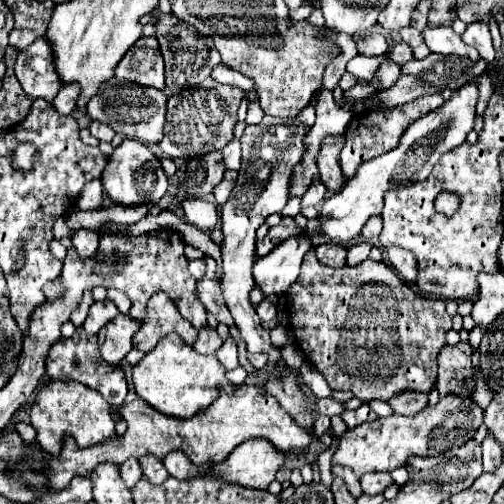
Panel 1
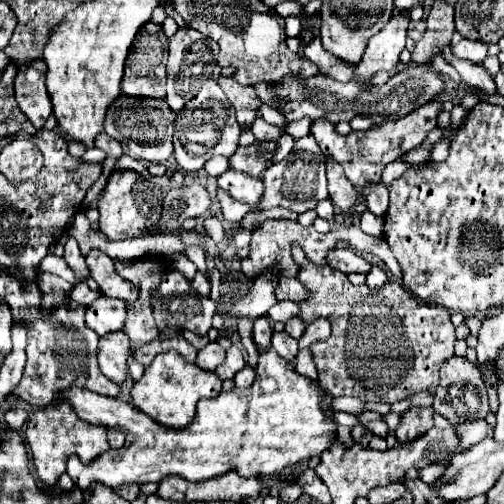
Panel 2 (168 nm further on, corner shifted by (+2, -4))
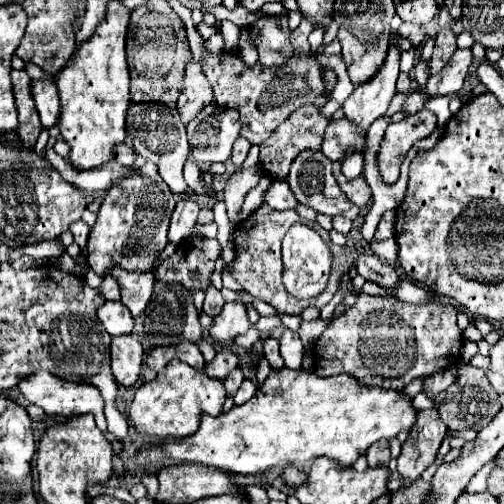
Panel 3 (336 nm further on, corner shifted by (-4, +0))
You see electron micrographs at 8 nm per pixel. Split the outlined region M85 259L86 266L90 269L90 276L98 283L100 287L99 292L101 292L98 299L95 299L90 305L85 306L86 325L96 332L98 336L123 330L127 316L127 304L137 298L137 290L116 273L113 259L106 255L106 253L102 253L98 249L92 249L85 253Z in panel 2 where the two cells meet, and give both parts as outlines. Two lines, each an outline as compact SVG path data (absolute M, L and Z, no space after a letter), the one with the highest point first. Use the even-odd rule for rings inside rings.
M98 249L85 253L86 266L90 269L90 276L100 287L101 294L107 297L123 299L133 302L137 298L137 290L130 283L116 273L113 259Z
M101 294L98 299L85 306L85 323L98 336L123 330L127 316L127 304L123 299Z

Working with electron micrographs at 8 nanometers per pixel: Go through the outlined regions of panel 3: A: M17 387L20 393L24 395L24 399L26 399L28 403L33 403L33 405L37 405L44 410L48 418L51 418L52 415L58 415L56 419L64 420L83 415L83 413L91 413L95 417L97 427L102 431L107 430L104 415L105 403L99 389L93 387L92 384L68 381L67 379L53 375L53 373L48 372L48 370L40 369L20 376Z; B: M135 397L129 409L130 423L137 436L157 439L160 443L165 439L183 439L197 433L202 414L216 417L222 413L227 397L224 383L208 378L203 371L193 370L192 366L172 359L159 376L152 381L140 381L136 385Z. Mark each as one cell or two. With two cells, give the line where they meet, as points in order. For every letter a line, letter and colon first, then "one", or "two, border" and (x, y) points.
A: one
B: one

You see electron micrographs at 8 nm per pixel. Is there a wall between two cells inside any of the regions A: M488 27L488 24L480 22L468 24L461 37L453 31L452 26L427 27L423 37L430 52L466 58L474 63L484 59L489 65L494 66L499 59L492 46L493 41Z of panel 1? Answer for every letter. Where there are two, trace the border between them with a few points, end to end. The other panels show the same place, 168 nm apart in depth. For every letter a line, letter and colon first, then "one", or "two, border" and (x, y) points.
A: two, border (461, 37), (477, 51), (481, 58)

